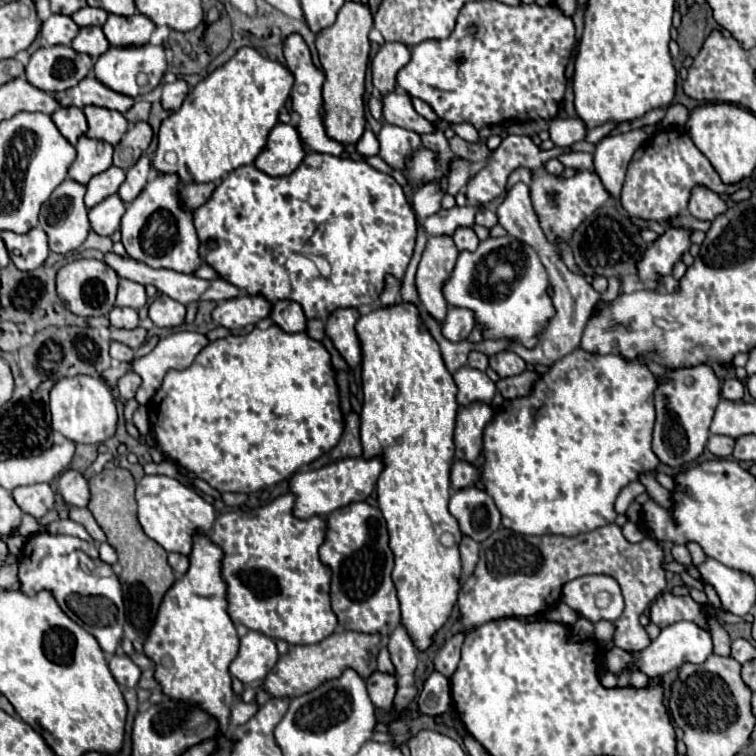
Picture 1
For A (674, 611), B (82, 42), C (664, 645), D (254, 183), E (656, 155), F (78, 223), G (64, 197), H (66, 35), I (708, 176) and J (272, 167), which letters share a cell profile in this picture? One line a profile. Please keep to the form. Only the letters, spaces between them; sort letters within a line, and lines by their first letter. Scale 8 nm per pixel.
A
B
C
D
E I
F G
H
J

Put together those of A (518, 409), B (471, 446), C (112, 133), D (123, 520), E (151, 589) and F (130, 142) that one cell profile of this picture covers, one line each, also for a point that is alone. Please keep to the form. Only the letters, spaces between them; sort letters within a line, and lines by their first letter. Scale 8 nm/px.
A
B
C
D E
F

